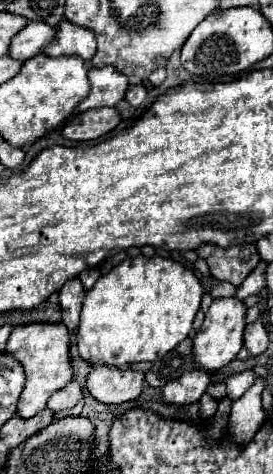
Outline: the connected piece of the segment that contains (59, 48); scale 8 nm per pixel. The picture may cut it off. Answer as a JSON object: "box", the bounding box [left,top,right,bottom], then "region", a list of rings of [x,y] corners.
{"box":[43,20,95,64],"region":[[[61,20],[57,40],[53,40],[47,48],[43,48],[47,56],[81,56],[87,64],[95,56],[95,36],[91,30],[83,30],[67,20]]]}

